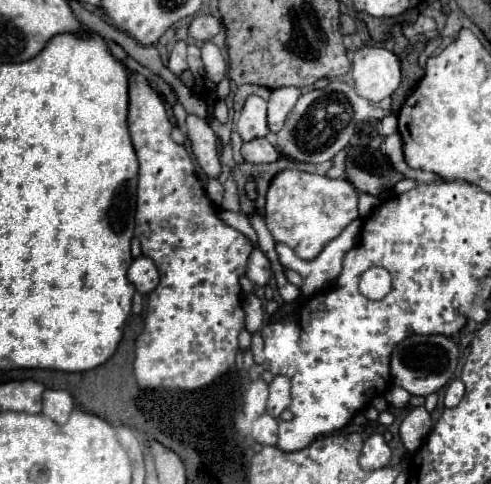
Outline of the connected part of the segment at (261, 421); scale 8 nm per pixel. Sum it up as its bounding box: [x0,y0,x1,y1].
[251,415,277,445]

